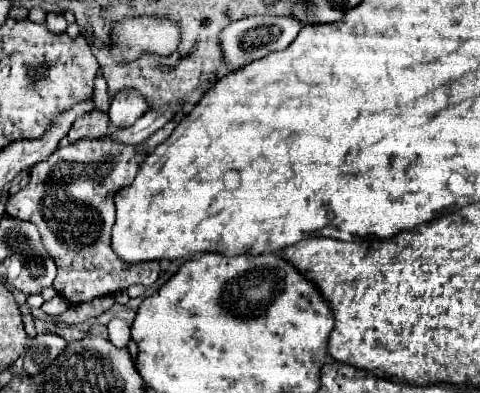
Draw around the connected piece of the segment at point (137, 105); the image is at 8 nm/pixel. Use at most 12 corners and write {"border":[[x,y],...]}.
{"border":[[138,92],[114,96],[108,118],[128,128],[146,110]]}

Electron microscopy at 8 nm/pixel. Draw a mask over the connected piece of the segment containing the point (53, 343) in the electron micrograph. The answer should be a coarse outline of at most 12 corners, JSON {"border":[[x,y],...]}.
{"border":[[58,334],[28,340],[24,372],[40,374],[66,348]]}

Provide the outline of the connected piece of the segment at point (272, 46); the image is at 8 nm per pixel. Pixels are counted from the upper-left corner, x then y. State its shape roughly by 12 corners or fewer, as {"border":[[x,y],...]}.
{"border":[[250,16],[220,34],[228,70],[284,50],[294,16]]}

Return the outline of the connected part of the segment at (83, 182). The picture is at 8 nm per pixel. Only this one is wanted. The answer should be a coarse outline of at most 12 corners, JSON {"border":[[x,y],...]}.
{"border":[[60,146],[6,202],[38,226],[70,304],[150,286],[110,248],[134,146]]}

